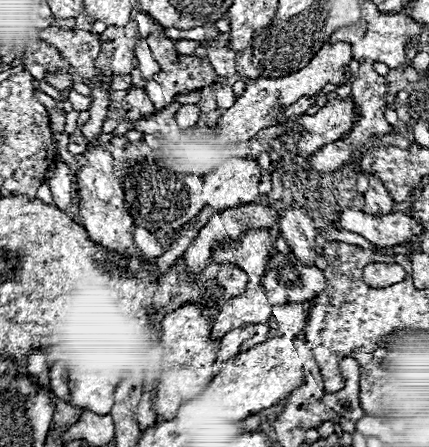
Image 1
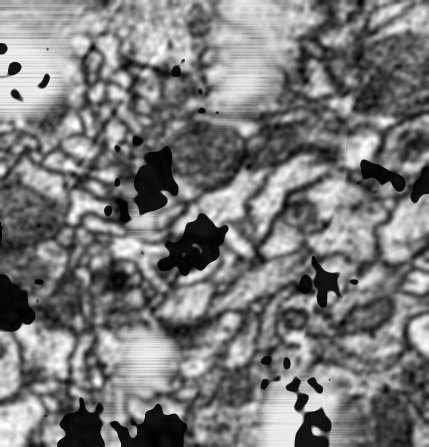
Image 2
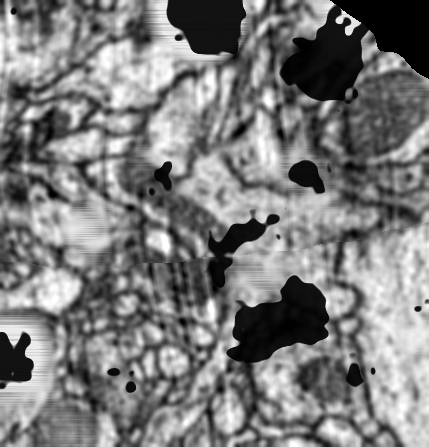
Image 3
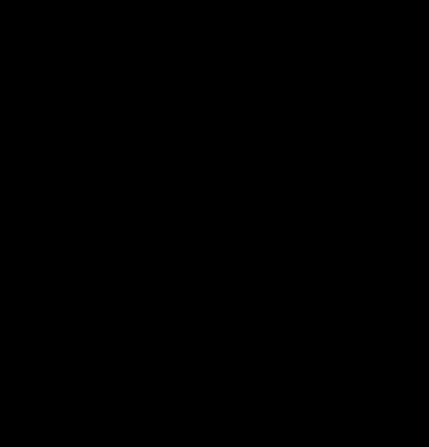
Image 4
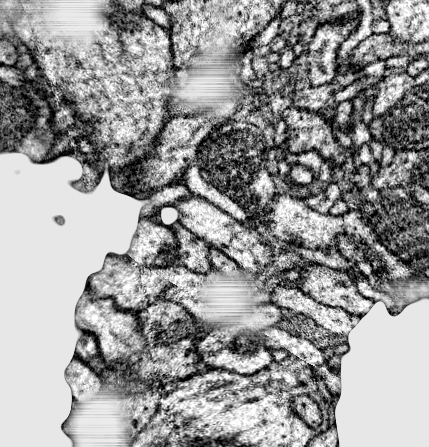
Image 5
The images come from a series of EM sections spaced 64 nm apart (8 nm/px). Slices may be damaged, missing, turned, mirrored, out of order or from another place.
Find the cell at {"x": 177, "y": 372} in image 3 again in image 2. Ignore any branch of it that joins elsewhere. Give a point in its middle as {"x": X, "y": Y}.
{"x": 78, "y": 147}

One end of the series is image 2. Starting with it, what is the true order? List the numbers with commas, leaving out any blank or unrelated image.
2, 5, 1, 3

